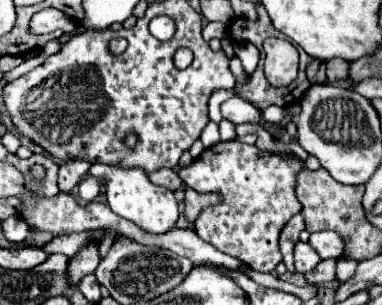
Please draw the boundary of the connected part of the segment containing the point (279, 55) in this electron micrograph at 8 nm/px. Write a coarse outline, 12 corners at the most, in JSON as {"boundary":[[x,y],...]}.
{"boundary":[[265,39],[264,73],[283,87],[297,77],[299,53],[285,39]]}

